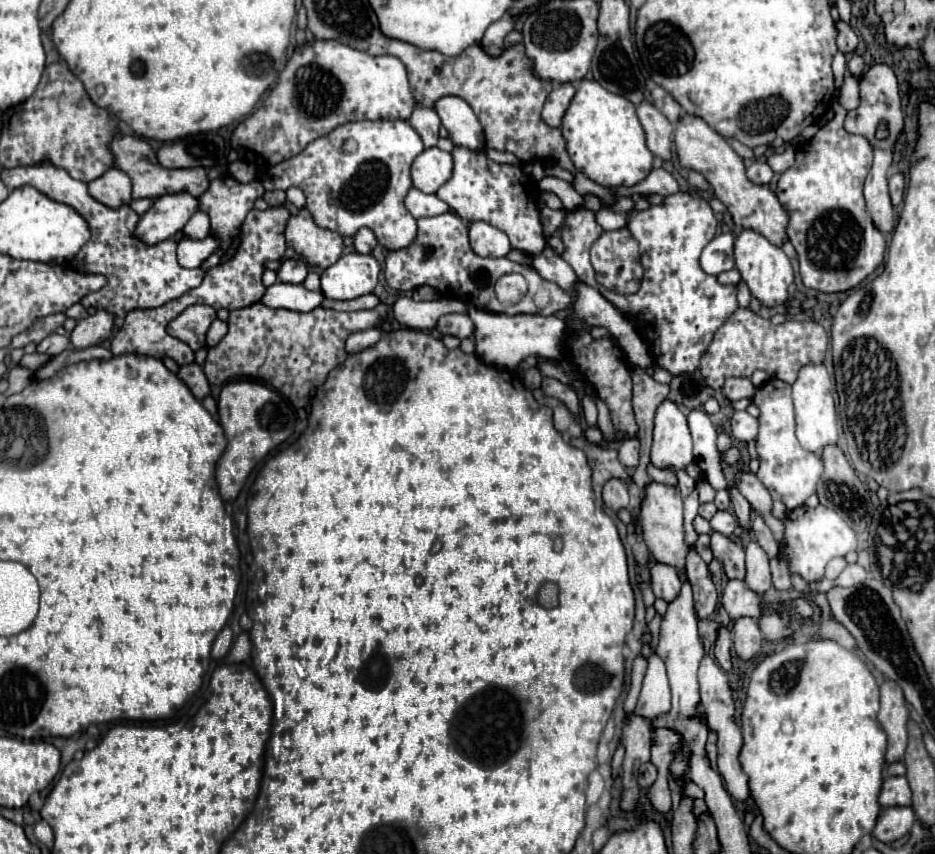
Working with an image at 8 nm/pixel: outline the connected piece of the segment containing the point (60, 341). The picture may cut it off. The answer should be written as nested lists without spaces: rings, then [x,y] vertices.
[[[51,335],[49,339],[43,339],[43,341],[37,345],[37,351],[55,357],[55,355],[63,353],[69,345],[71,345],[69,337],[65,337],[65,335]]]

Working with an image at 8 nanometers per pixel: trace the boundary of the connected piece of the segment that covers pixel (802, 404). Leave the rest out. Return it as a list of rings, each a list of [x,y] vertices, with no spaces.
[[[807,363],[799,369],[797,381],[793,383],[793,405],[797,415],[797,439],[807,451],[821,451],[829,443],[837,443],[837,411],[833,399],[835,381],[829,377],[823,363]]]

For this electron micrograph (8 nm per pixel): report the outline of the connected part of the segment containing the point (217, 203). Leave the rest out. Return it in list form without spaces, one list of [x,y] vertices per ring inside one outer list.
[[[225,177],[225,179],[213,179],[209,189],[199,197],[199,209],[205,211],[209,217],[211,217],[211,231],[217,233],[217,237],[221,239],[221,249],[211,255],[203,265],[201,269],[211,269],[219,263],[219,257],[223,255],[223,251],[229,247],[231,239],[239,233],[239,227],[243,223],[243,219],[247,217],[247,213],[253,209],[255,201],[263,197],[263,185],[259,181],[253,181],[253,183],[239,183],[235,181],[233,177]]]

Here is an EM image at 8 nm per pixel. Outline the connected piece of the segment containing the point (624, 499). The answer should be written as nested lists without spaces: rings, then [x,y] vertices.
[[[611,479],[605,483],[603,487],[603,501],[609,509],[619,511],[619,509],[627,509],[629,507],[629,493],[627,493],[627,485],[619,479]]]

